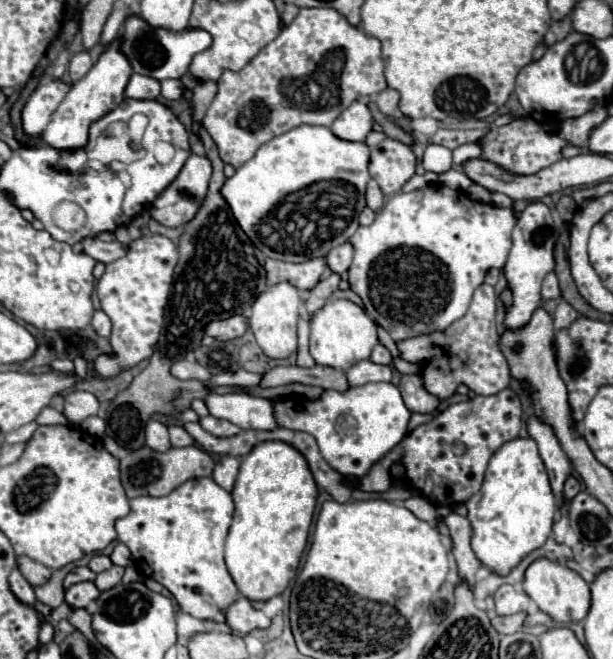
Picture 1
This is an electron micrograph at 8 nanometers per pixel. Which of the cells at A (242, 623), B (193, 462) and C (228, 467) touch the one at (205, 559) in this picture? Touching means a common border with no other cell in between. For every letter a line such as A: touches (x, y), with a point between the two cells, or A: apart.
A: touches (227, 609)
B: touches (172, 490)
C: touches (219, 485)

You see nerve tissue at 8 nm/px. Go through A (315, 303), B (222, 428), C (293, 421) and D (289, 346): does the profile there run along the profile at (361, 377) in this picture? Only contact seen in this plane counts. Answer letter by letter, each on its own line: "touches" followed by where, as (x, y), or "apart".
A: apart
B: apart
C: touches (369, 382)
D: apart

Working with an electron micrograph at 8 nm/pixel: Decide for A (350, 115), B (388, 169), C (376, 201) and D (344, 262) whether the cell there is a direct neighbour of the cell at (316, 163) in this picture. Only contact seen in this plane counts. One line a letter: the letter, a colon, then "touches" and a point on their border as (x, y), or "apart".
A: touches (343, 139)
B: touches (368, 163)
C: touches (365, 191)
D: touches (336, 246)

